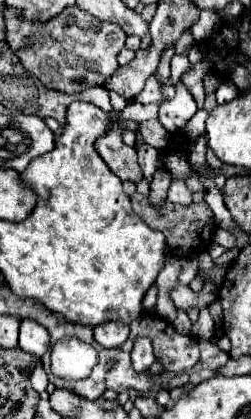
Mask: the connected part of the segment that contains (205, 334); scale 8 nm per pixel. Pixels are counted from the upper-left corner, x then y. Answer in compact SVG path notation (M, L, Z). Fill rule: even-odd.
M203 309L203 311L199 313L199 321L197 321L195 329L197 329L197 333L191 333L191 335L195 335L197 339L209 341L209 339L215 335L215 321L213 321L209 309Z

